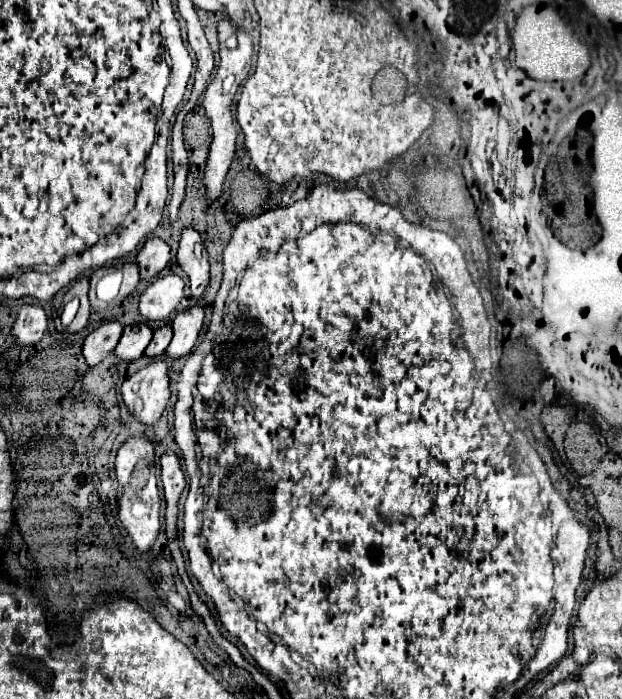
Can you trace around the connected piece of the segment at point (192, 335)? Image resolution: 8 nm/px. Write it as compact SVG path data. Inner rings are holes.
M194 305L186 311L180 311L174 317L172 325L174 325L174 337L172 337L172 343L168 345L166 353L172 359L180 359L180 357L188 355L198 341L198 335L204 327L204 307Z

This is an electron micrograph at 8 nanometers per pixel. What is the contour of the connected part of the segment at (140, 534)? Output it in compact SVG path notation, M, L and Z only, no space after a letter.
M130 437L116 455L116 477L118 477L118 505L120 521L140 551L148 551L160 531L160 493L156 485L154 467L154 445L146 437Z

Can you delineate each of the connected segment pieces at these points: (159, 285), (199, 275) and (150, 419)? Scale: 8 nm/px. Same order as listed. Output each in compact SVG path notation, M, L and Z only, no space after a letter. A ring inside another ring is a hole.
M178 275L154 279L140 295L140 313L150 321L170 321L184 295L184 281Z
M192 227L182 229L180 249L178 249L178 265L190 279L190 291L194 299L200 299L210 281L210 263L208 253L202 245L202 237Z
M162 359L136 371L122 383L122 397L128 411L146 425L154 425L170 399L168 365Z

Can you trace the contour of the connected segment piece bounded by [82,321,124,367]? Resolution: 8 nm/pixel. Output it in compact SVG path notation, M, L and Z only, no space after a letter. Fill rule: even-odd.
M104 321L98 329L94 329L86 341L84 341L84 357L88 361L90 367L98 365L108 353L114 351L114 347L120 341L120 333L122 333L122 325L120 321Z

